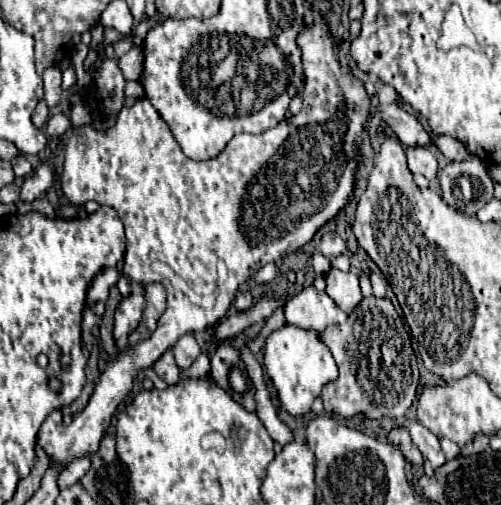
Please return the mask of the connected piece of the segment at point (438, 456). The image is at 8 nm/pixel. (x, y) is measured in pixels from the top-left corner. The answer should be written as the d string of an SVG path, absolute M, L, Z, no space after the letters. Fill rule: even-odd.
M415 421L415 423L411 423L409 433L411 433L413 443L415 443L415 445L419 447L419 451L423 453L423 457L429 459L435 469L445 463L445 455L441 453L439 439L437 439L429 429L425 429L419 421Z

